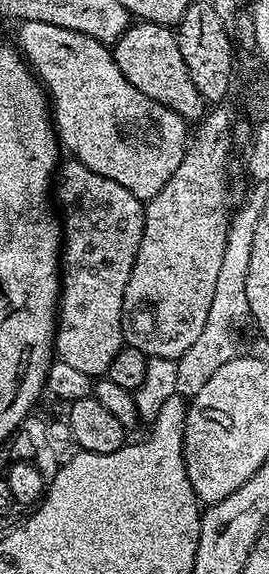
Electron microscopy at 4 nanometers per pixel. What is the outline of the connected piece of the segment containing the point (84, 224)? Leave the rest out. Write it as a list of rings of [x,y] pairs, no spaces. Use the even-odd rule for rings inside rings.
[[[69,159],[66,165],[64,162],[60,166],[55,185],[55,197],[63,214],[61,300],[55,353],[63,363],[97,379],[108,374],[111,359],[115,359],[115,355],[119,355],[125,345],[123,295],[127,291],[127,279],[131,279],[131,267],[135,267],[135,255],[139,255],[139,243],[143,243],[145,205],[135,195],[131,195],[127,187],[115,183],[115,179],[103,179],[103,175],[95,175],[95,171],[76,159]]]

